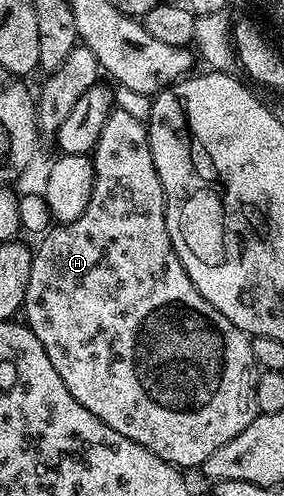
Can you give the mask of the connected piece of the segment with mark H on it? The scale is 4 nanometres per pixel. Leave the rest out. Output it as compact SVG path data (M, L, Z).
M121 106L114 107L107 118L107 122L103 122L103 130L99 130L97 146L91 153L91 159L93 162L93 189L83 214L79 214L79 218L75 218L75 222L70 224L50 227L49 231L40 237L39 243L41 245L36 245L33 265L31 266L31 282L27 282L27 294L25 295L25 307L23 309L24 323L35 334L35 338L39 338L43 350L47 350L47 358L51 358L51 366L55 366L59 378L63 378L63 386L67 386L67 390L71 390L71 398L75 398L75 402L79 402L79 406L87 406L87 410L91 410L91 414L95 414L95 418L99 418L99 422L107 422L107 426L111 426L111 430L119 430L119 434L123 434L123 438L131 438L131 442L139 442L147 450L151 450L156 456L163 458L163 462L174 464L176 468L182 470L188 470L188 468L200 469L204 460L211 458L211 454L215 454L215 450L219 450L219 446L223 446L223 442L231 442L231 438L243 434L243 430L247 430L247 426L251 426L251 422L259 415L255 402L255 386L259 375L259 365L253 353L253 341L246 332L239 330L227 317L219 314L219 310L215 310L215 306L211 306L211 302L207 302L207 298L203 298L203 294L199 294L199 290L191 282L187 270L183 270L183 262L179 258L179 254L175 254L175 246L171 246L171 234L167 234L163 182L159 182L159 174L155 170L155 158L151 158L149 130L146 121L142 117L140 120L139 117L132 116L127 109L121 108Z

